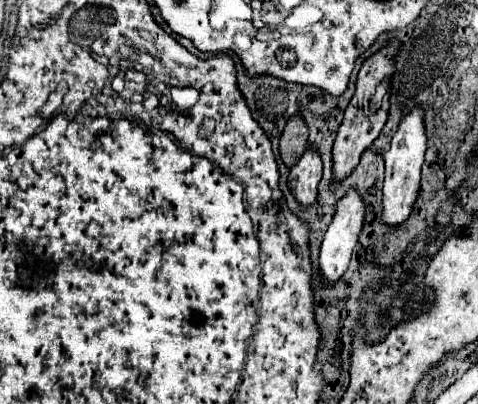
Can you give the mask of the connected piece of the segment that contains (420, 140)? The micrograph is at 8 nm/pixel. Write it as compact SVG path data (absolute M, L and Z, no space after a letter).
M415 106L415 110L409 110L403 120L399 122L399 128L391 140L391 146L387 152L383 152L385 160L385 184L383 184L383 222L387 226L397 226L407 220L411 214L413 202L419 192L419 180L421 180L421 166L425 162L425 150L427 150L427 136L425 136L425 122L423 122L423 110Z

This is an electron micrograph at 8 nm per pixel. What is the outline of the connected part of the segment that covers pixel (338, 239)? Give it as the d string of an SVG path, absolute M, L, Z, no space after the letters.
M353 186L335 204L335 216L329 224L329 230L325 232L319 252L319 268L329 284L337 282L347 270L359 230L363 230L363 222L365 202L361 192Z

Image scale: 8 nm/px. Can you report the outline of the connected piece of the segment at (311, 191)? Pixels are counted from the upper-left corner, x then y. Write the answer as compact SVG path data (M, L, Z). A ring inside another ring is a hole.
M313 146L305 150L301 160L291 168L289 172L289 188L297 196L301 204L313 204L317 198L317 186L323 176L323 166L321 166L321 154Z

